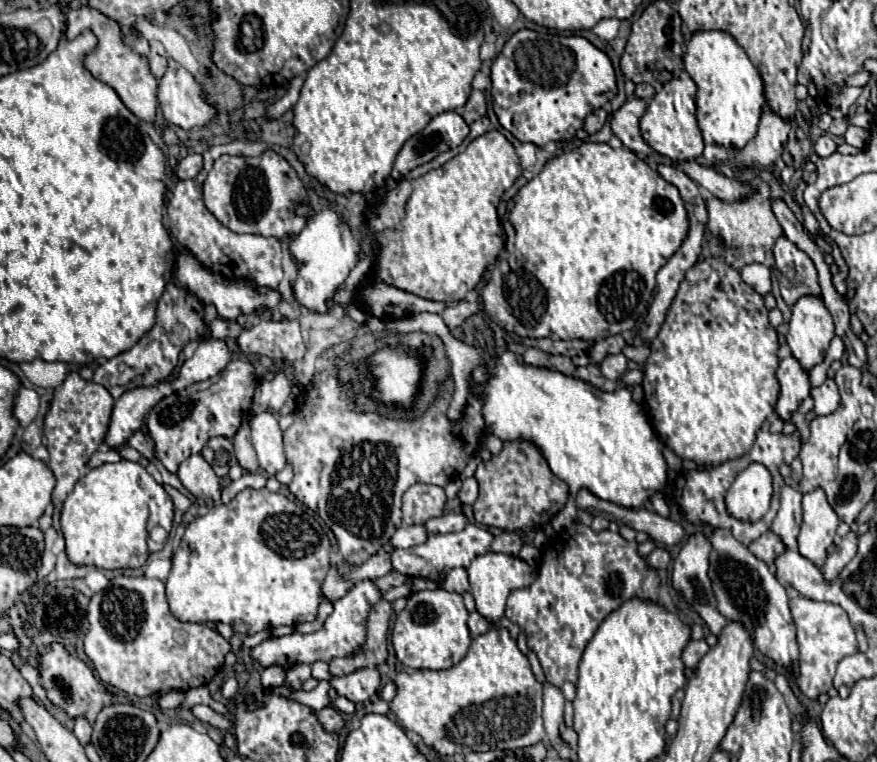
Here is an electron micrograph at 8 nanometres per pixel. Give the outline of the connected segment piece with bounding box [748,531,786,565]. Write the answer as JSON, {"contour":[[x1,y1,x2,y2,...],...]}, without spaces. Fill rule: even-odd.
{"contour":[[768,531,768,533,760,535,760,539,752,541,748,549,750,549,758,559,762,559,766,565,772,565,776,557,786,551,786,545,782,543,782,539,780,539,776,533]]}

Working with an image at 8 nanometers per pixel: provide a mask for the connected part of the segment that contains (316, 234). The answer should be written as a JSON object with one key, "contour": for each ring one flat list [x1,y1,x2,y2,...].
{"contour":[[300,205,296,211,308,215,308,223,300,231,300,235,290,243,290,253,302,263,294,283,294,297,306,309,324,313,326,311,324,301,334,293,334,289,340,283,344,283,348,271,358,263,360,243,354,239,350,227,334,211,326,209,322,213,314,213,304,205]]}

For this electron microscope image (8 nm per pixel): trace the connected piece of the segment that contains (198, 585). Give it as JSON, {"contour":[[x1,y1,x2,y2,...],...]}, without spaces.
{"contour":[[246,487,230,503,214,505,208,509,206,515,200,515,186,525,186,533,180,541,180,547,176,549,176,553,172,557,172,571,166,579,166,599,168,599,172,615,178,621,184,621,184,623,208,623,208,621,228,623,228,625,236,625,236,633,244,633,244,635,254,635,262,629,274,629,278,625,308,623,308,621,316,619,316,611,320,605,320,583,324,581,324,571,328,571,328,563,330,563,328,553,330,553,330,541,328,541,326,533,322,531,320,523,316,519,312,519,312,515,306,513,298,503,290,501,282,493,270,493,268,489]]}

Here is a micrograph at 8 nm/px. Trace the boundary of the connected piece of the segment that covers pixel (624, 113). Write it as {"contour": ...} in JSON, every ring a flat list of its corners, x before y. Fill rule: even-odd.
{"contour":[[632,97,628,99,614,115,612,115,612,133,624,143,626,149,634,151,638,157,646,157,650,155,650,147,644,143,642,135,640,135,640,127,638,121,644,115,648,103,640,97]]}

